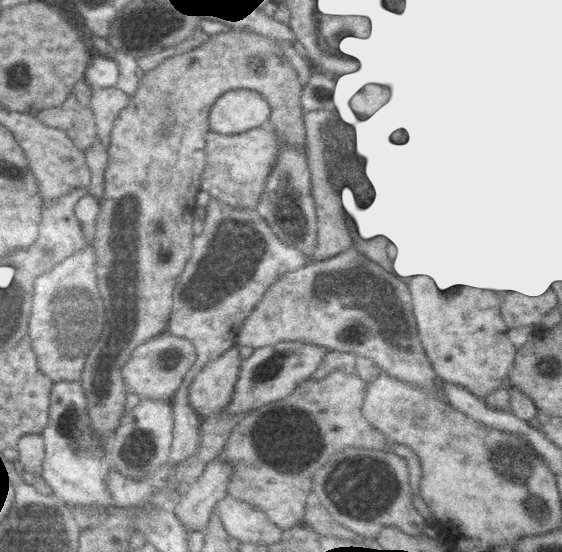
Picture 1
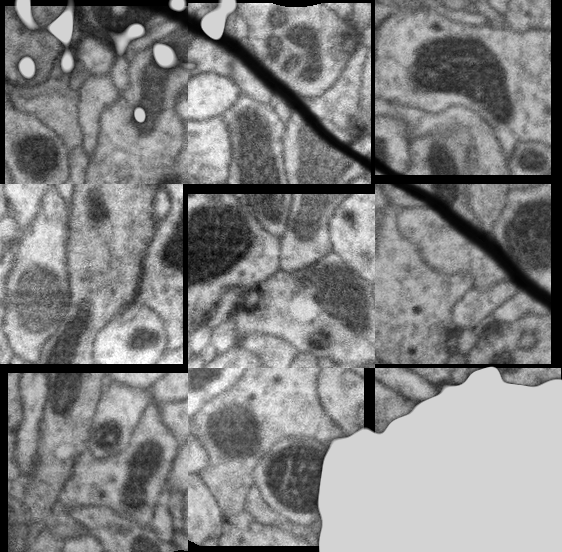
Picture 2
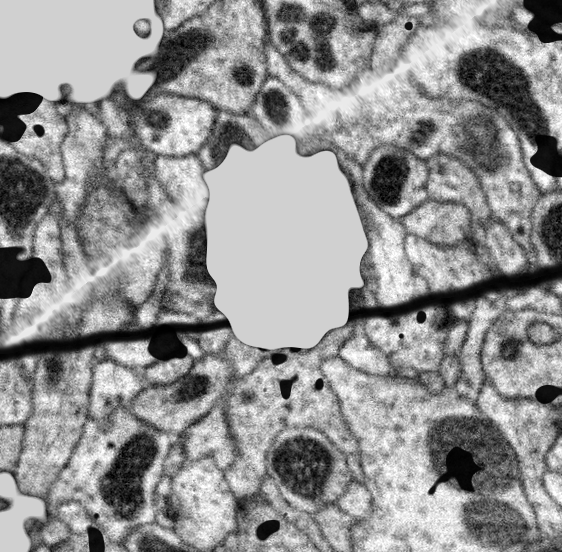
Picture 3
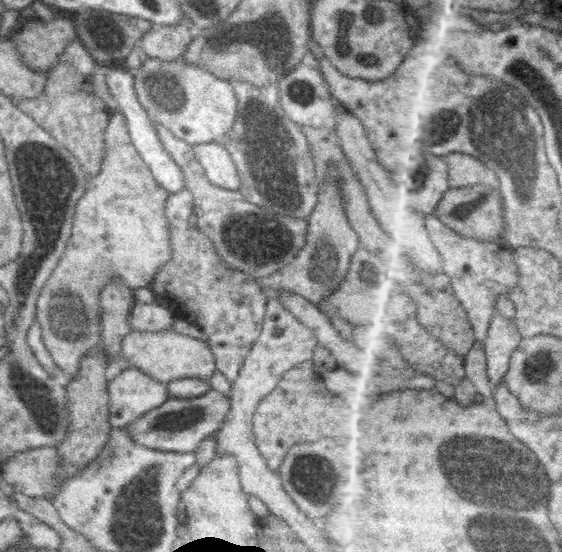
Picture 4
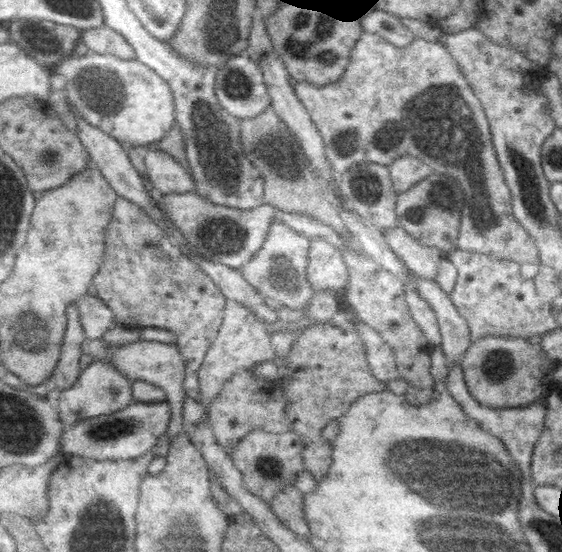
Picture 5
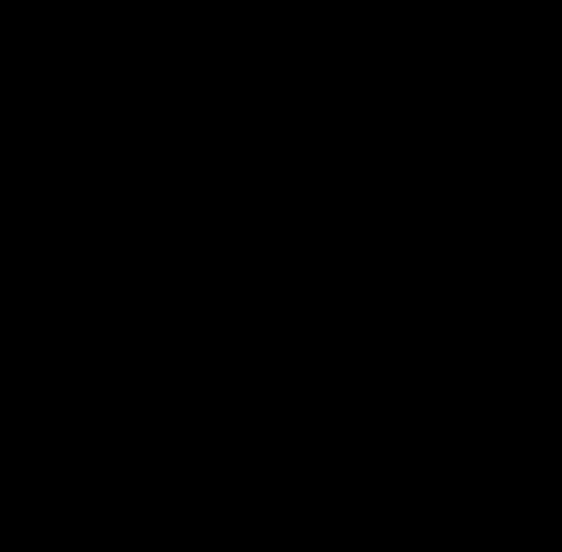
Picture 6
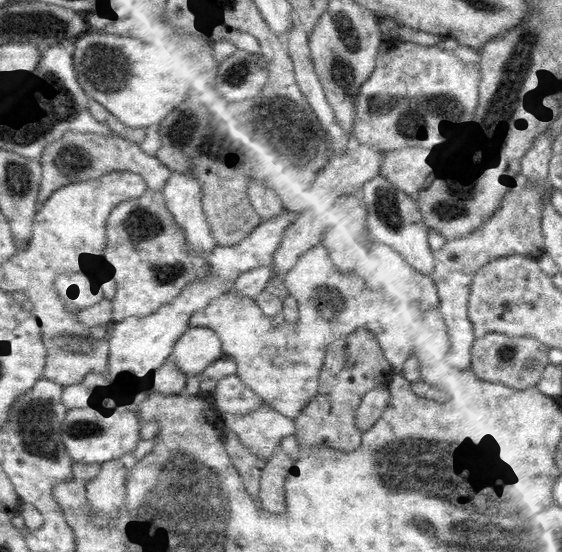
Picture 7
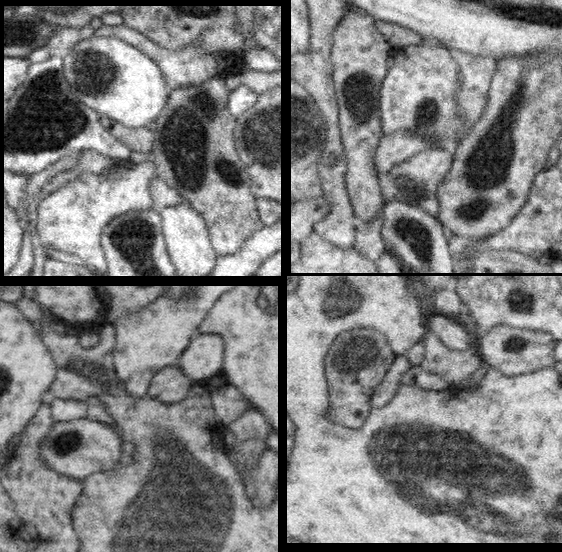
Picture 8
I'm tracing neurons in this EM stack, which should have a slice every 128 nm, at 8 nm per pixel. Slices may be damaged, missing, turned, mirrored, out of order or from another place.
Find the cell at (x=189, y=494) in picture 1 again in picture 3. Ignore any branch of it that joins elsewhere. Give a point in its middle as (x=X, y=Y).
(x=211, y=437)

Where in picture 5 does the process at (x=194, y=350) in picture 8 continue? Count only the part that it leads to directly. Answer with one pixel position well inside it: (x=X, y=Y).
(x=161, y=364)

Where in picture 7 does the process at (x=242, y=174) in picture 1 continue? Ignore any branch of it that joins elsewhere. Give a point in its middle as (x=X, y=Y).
(x=183, y=193)

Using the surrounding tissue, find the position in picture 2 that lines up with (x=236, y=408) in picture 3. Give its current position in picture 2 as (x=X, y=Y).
(x=227, y=407)

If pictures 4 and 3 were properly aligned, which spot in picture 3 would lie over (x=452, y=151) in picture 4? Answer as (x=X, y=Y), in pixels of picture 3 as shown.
(x=428, y=161)

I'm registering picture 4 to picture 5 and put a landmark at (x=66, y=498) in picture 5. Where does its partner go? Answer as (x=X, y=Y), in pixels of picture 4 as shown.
(x=102, y=490)

